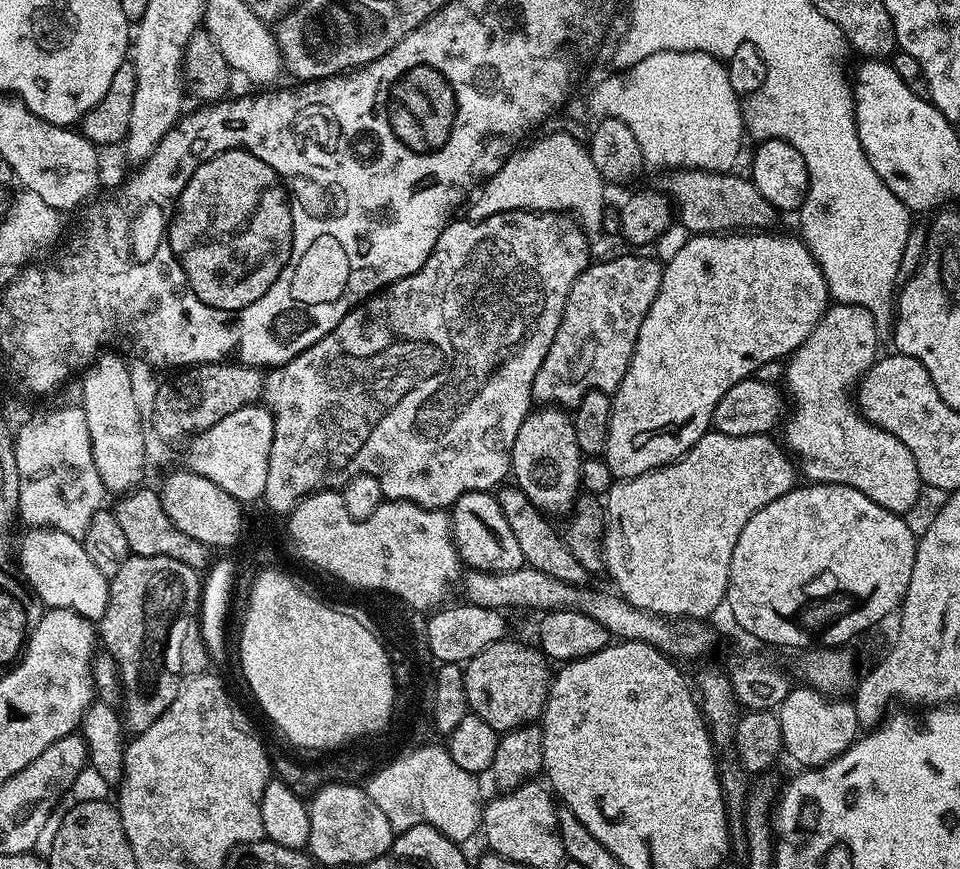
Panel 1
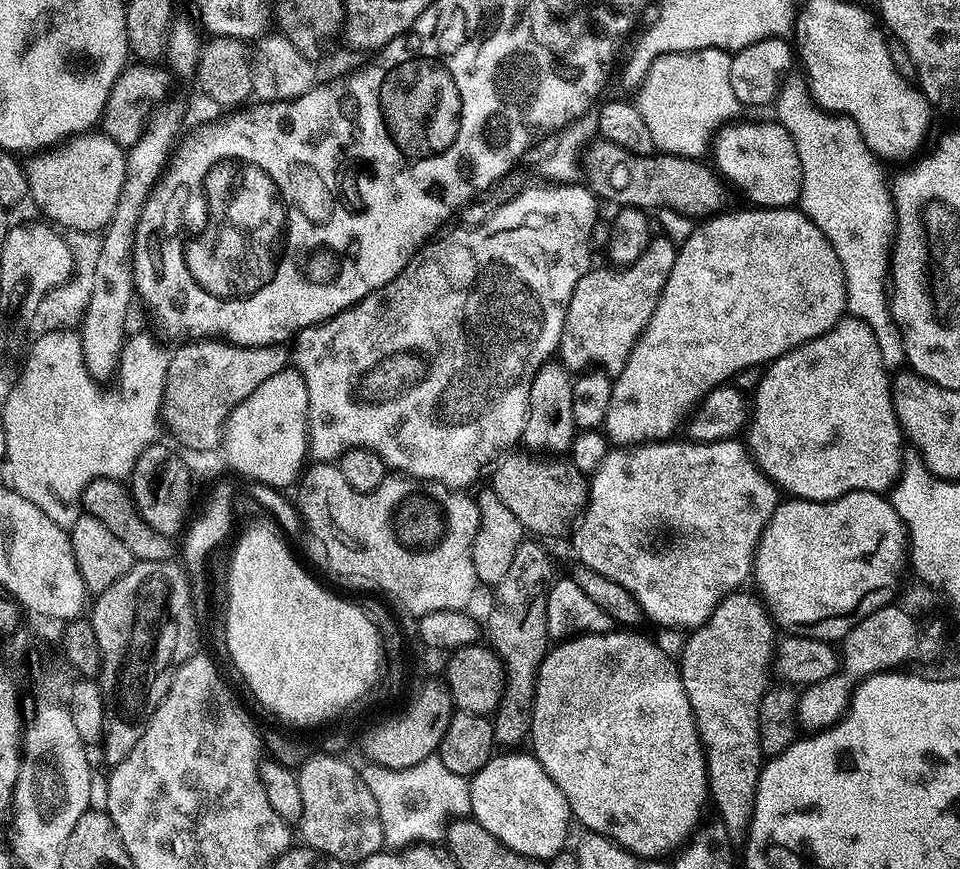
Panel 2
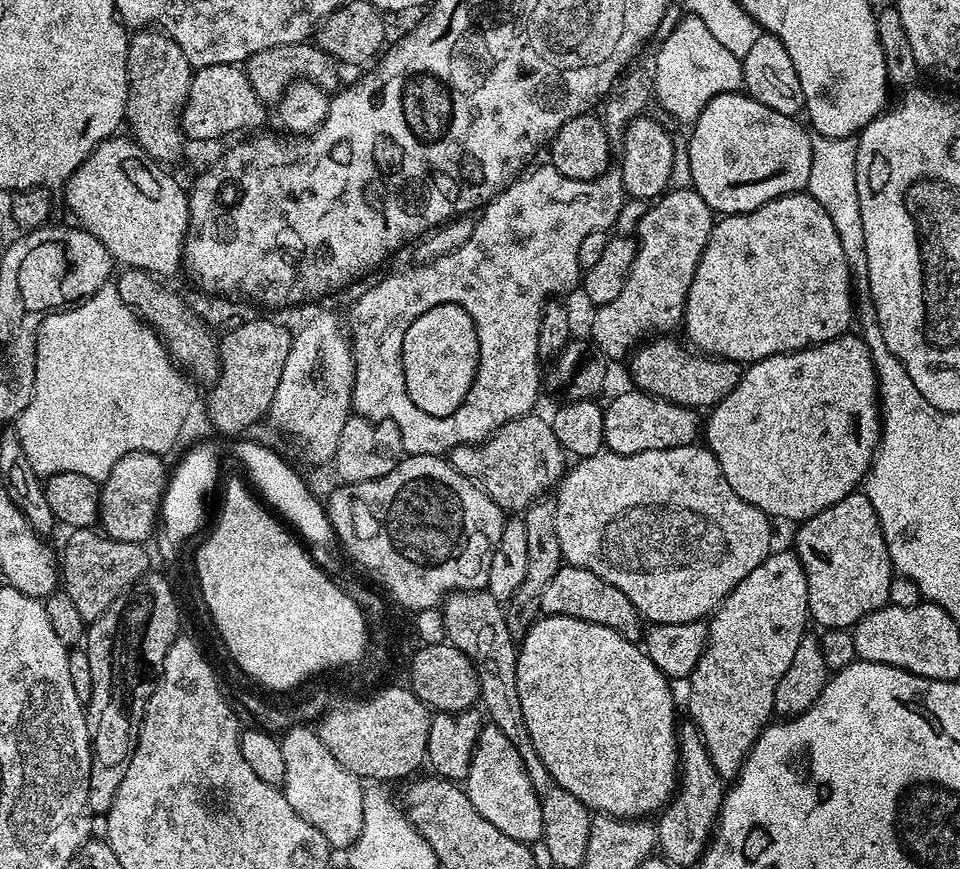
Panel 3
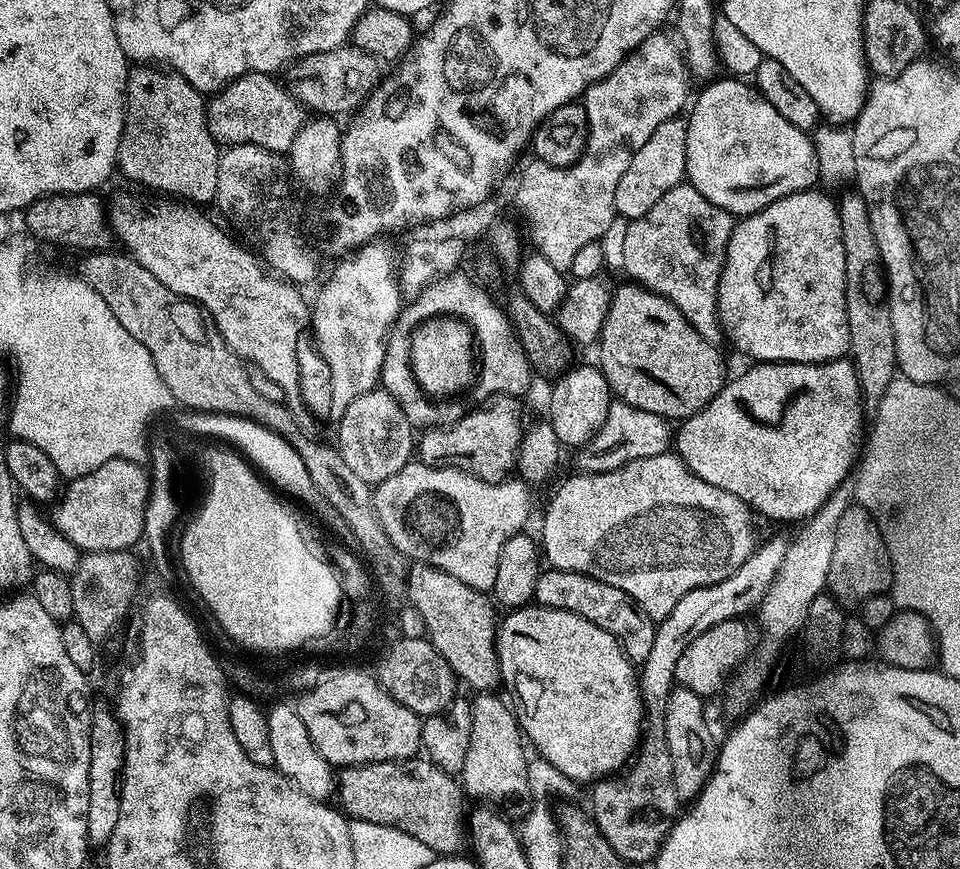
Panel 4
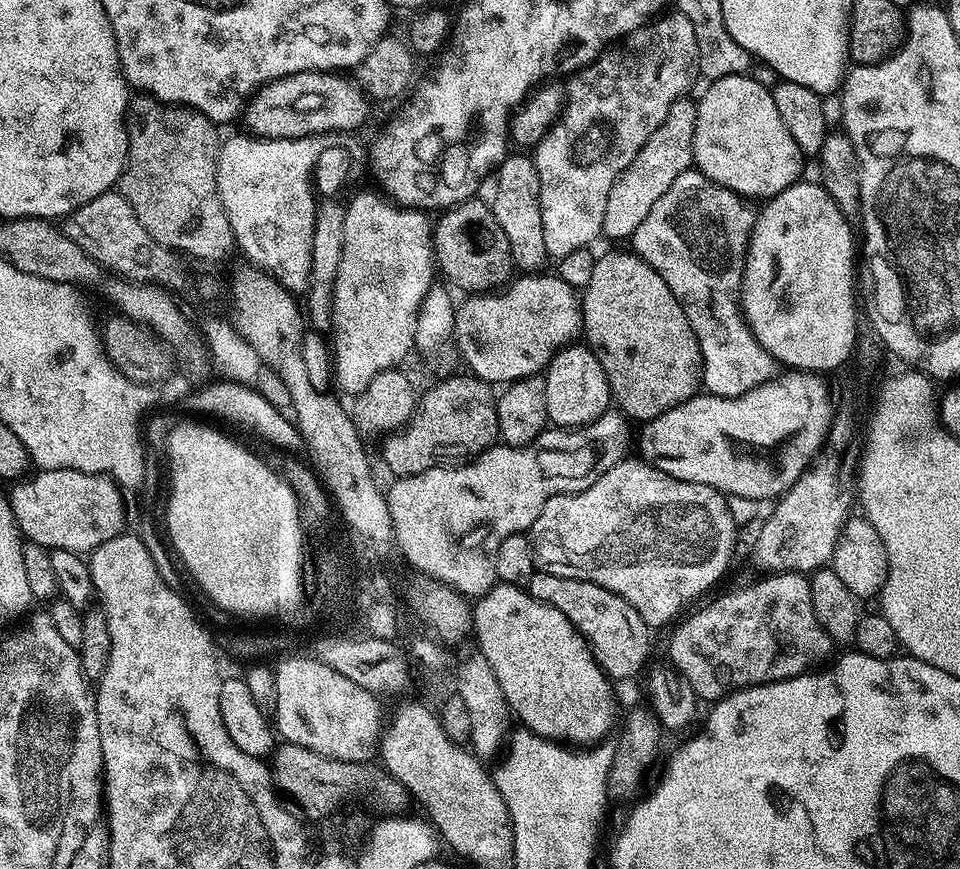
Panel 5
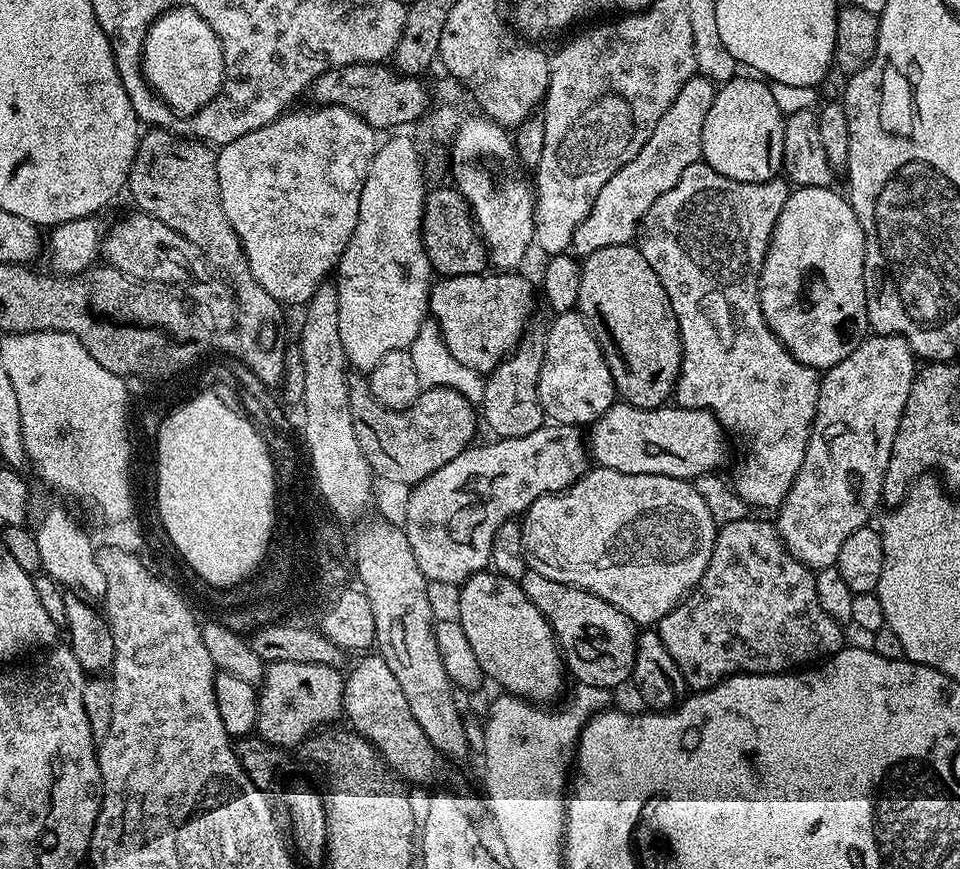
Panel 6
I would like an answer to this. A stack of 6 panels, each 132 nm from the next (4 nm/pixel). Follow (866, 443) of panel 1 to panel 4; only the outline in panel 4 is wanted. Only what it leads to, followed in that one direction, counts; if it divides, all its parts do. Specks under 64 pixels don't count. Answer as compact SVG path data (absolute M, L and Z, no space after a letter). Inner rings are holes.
M848 358L823 360L820 364L756 362L751 366L753 368L746 369L741 376L736 376L733 380L731 377L725 383L723 390L707 406L679 425L674 436L675 455L679 456L684 461L684 465L694 474L698 474L704 482L710 482L710 486L718 486L718 490L730 490L730 494L734 494L734 498L747 504L753 513L761 512L762 515L769 516L772 520L801 519L800 521L803 521L805 518L813 516L826 502L826 498L830 498L832 491L849 479L850 473L861 455L862 433L866 428L866 416L864 420L866 409L862 403L856 367Z

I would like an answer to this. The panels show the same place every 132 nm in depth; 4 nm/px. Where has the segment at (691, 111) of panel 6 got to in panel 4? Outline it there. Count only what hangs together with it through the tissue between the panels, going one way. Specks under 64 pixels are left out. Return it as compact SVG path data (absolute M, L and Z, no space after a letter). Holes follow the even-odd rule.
M683 119L667 120L658 126L642 146L634 154L630 166L626 166L626 174L622 174L622 182L618 182L618 190L614 194L617 213L625 221L637 220L666 190L681 183L686 176L686 134L688 125Z

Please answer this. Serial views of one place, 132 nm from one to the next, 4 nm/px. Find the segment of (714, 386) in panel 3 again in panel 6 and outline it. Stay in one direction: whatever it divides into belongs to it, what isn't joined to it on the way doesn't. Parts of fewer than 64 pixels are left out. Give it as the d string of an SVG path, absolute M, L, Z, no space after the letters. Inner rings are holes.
M635 243L606 246L583 257L578 311L600 343L619 399L636 408L662 408L673 399L684 347L666 286Z

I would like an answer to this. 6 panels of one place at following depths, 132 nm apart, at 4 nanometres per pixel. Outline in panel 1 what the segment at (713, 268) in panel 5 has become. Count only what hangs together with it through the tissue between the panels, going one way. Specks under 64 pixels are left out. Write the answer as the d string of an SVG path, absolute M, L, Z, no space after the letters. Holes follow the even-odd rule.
M616 256L613 260L604 260L601 264L596 262L589 263L584 269L584 273L577 278L574 286L568 295L568 301L564 307L564 313L560 319L558 330L554 334L554 342L550 346L546 354L542 366L538 366L536 377L532 383L533 401L544 404L552 403L560 406L575 406L587 394L591 388L600 388L603 392L609 394L615 393L616 387L622 382L622 378L626 374L626 370L630 366L630 358L634 354L634 346L638 338L638 330L642 326L642 322L646 318L646 314L650 310L650 306L654 302L654 298L658 294L658 286L662 286L662 274L664 273L664 264L656 261L652 256Z

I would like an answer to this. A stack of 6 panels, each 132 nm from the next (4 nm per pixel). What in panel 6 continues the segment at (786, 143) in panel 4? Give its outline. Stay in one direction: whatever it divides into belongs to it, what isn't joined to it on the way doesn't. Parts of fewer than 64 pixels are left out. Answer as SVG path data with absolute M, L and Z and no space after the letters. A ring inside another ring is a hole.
M745 74L737 75L735 78L721 83L716 89L716 97L710 106L710 114L706 114L706 122L702 125L702 150L700 151L703 163L710 165L718 174L726 178L734 178L734 182L766 182L777 179L781 175L784 167L784 121L786 117L780 112L778 105L774 102L769 85L763 79L752 79Z

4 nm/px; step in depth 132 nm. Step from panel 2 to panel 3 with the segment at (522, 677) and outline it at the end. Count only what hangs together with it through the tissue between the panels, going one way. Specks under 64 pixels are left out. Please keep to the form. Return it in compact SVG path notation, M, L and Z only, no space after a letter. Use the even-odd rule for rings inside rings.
M555 499L535 500L529 508L524 509L522 519L526 526L526 578L522 578L522 586L518 586L518 590L506 604L508 628L516 638L523 637L529 626L541 615L542 590L546 590L546 582L550 582L550 578L558 574L564 560L562 546L558 546Z

